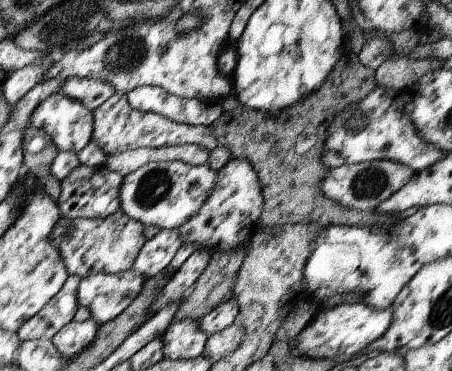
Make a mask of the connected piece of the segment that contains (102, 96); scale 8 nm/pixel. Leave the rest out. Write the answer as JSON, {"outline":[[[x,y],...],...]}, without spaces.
{"outline":[[[69,77],[64,81],[64,87],[60,92],[80,103],[88,109],[95,110],[100,107],[111,95],[116,93],[115,89],[106,82],[98,79]]]}

